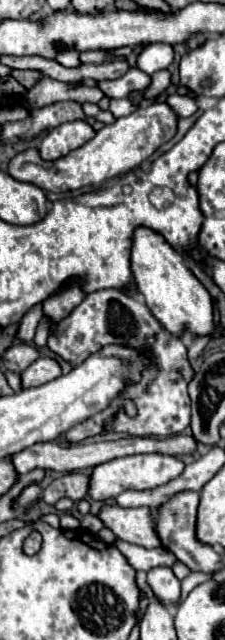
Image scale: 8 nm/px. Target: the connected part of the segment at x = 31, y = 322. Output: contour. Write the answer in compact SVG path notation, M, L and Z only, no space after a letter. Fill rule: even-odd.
M37 303L37 305L33 305L33 307L27 311L27 315L23 317L21 327L19 327L19 331L17 331L17 337L19 337L21 341L33 339L35 329L37 329L37 323L39 323L41 317L43 317L43 305Z

